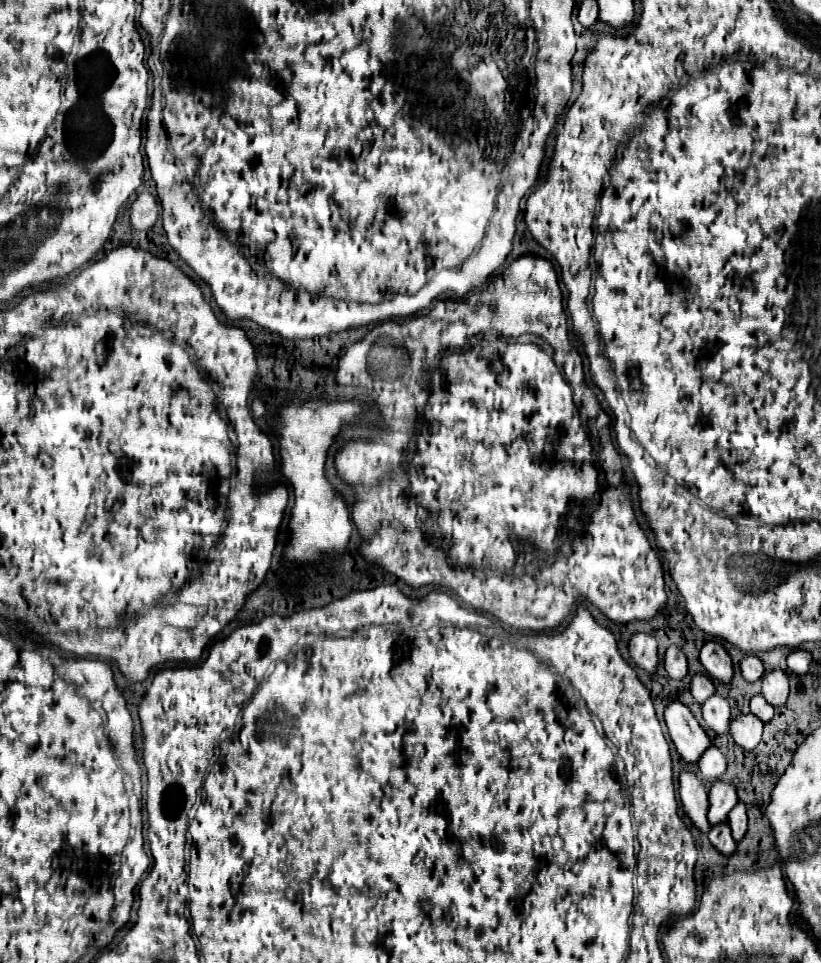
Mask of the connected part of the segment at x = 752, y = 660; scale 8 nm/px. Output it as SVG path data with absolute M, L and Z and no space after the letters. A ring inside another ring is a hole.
M746 656L742 662L740 662L740 670L742 670L742 676L748 680L748 682L756 682L762 678L764 674L764 666L762 662L756 658L756 656Z

